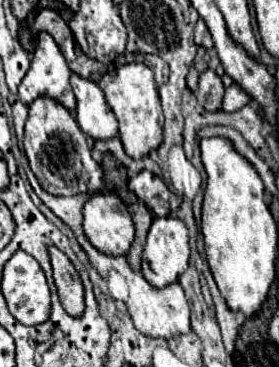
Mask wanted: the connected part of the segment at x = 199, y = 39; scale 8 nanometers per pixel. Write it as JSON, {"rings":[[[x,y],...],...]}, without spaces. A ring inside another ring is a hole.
{"rings":[[[199,19],[197,25],[195,25],[195,43],[201,45],[201,47],[205,47],[205,49],[213,49],[211,33],[209,33],[209,29],[207,29],[207,25],[205,25],[203,19]]]}

